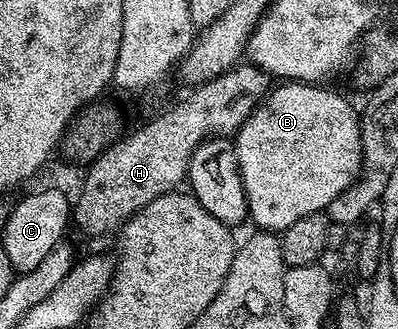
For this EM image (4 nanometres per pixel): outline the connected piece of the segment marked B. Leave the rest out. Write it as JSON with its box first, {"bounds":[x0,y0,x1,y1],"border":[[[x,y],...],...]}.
{"bounds":[233,81,363,232],"border":[[[284,81],[233,135],[247,213],[260,231],[282,232],[301,216],[326,211],[329,200],[341,196],[359,177],[363,163],[360,115],[349,99],[327,88]]]}

